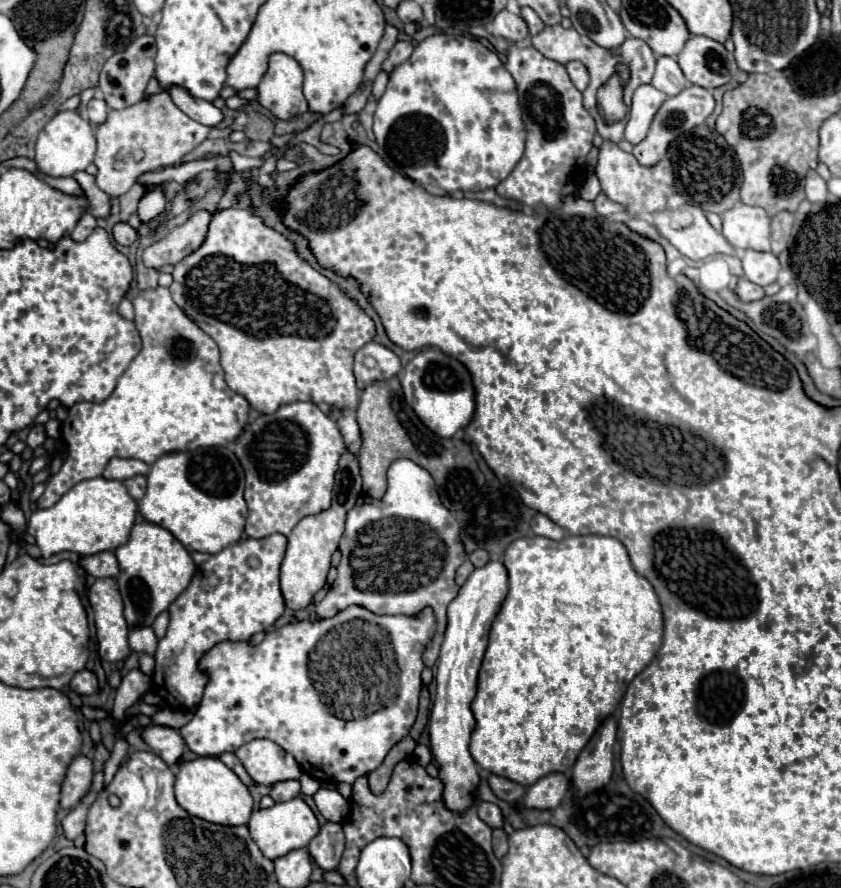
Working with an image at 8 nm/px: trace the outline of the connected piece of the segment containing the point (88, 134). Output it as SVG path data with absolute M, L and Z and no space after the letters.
M57 111L49 123L41 129L35 145L35 161L39 171L55 177L71 177L75 171L83 171L95 157L95 127L83 119L77 111Z

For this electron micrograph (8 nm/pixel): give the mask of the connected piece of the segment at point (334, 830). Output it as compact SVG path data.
M325 823L321 831L311 839L307 849L323 871L337 869L345 849L345 835L341 823Z

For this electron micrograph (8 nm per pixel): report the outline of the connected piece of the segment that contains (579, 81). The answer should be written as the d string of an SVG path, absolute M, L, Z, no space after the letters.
M569 61L565 67L567 67L567 73L569 73L573 85L575 85L579 91L585 91L585 89L587 89L587 83L589 83L589 73L587 73L585 65L579 63L579 61Z

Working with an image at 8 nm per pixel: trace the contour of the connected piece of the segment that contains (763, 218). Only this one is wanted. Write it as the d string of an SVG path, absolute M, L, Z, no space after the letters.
M735 205L723 215L723 235L733 247L769 251L771 217L761 207Z

